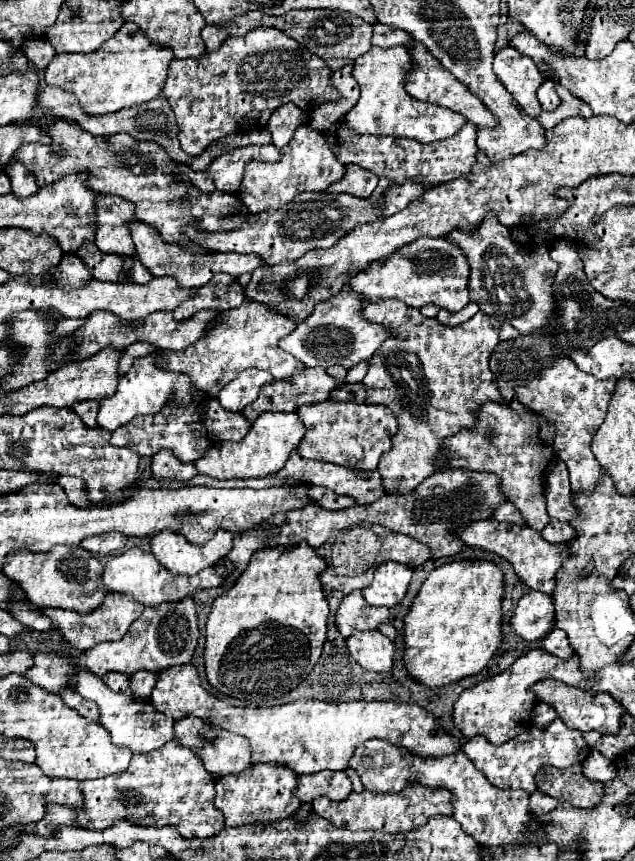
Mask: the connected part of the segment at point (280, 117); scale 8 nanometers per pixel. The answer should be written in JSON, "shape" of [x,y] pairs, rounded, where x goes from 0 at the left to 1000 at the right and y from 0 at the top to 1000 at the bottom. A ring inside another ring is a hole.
{"shape":[[[447,121],[438,128],[431,128],[425,135],[425,142],[419,146],[419,151],[428,158],[428,167],[435,172],[447,172],[460,163],[463,151],[469,146],[482,144],[482,139],[485,139],[485,132],[476,130],[472,125],[466,125],[463,121]]]}

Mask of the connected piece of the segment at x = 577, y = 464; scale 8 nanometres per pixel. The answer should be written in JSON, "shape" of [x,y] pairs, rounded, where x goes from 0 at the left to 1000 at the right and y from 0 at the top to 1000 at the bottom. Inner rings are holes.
{"shape":[[[888,413],[888,416],[876,416],[869,425],[857,427],[844,441],[813,451],[813,462],[819,469],[857,483],[866,492],[876,492],[872,527],[891,537],[904,571],[926,571],[942,562],[945,539],[939,537],[929,516],[935,502],[942,499],[942,495],[948,492],[957,479],[967,448],[970,448],[970,439],[935,441],[932,434],[910,430],[910,425]]]}

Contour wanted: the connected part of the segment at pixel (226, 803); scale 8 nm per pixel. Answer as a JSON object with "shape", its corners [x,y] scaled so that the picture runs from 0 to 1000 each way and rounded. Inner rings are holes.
{"shape":[[[403,887],[375,899],[356,899],[340,908],[340,938],[353,945],[356,959],[391,959],[391,957],[428,957],[460,948],[472,938],[472,929],[463,918],[469,899],[457,892],[428,887]]]}

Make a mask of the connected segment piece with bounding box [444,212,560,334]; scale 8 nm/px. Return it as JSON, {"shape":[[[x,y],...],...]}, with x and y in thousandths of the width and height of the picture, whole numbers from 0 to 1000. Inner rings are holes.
{"shape":[[[769,246],[746,269],[706,269],[699,276],[718,283],[737,300],[740,348],[750,351],[759,362],[778,367],[784,374],[803,374],[822,388],[879,376],[882,367],[872,360],[876,351],[869,344],[879,307],[866,302],[860,286],[838,283],[835,288],[813,290],[803,265],[784,258],[781,246]]]}

